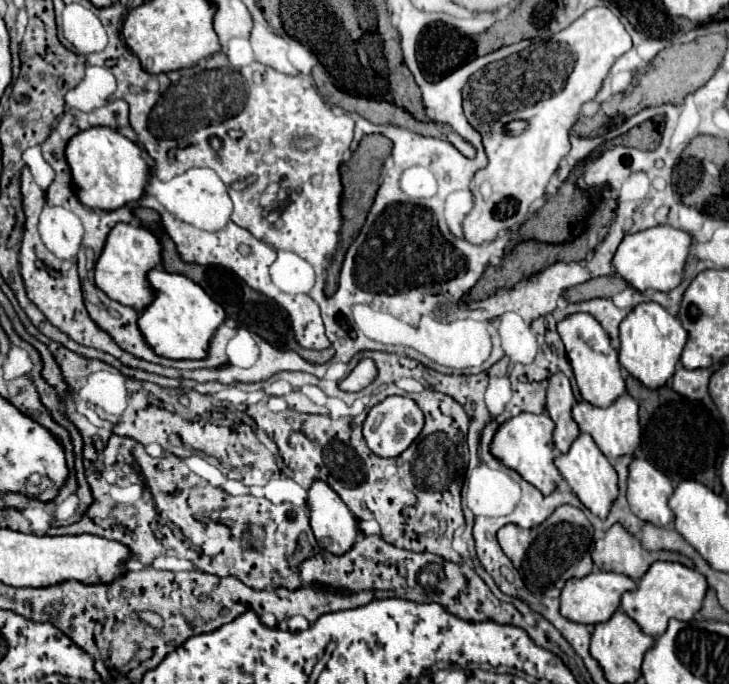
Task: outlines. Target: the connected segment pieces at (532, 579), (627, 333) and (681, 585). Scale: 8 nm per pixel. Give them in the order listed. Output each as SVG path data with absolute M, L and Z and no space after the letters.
M570 504L558 506L540 526L536 528L520 528L516 524L506 524L498 530L498 542L504 554L512 560L514 568L520 572L526 588L538 596L554 596L558 598L562 586L570 578L584 578L592 572L592 538L594 528L588 522L586 514Z
M642 302L620 324L620 364L646 388L660 388L674 376L686 340L688 334L676 316L658 302Z
M654 562L640 580L638 588L622 596L622 608L632 620L638 622L644 634L658 638L666 632L666 624L670 618L690 622L690 618L694 618L694 614L702 608L702 598L706 598L706 590L706 578L698 570L690 570L678 562Z

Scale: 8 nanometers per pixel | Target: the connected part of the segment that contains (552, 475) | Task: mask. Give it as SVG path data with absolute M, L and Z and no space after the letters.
M522 412L518 416L506 420L498 428L498 432L490 444L490 450L496 458L500 458L508 468L516 470L524 480L528 480L532 486L536 486L542 494L550 494L562 482L562 474L554 464L556 452L554 452L552 434L554 434L554 422L548 414Z

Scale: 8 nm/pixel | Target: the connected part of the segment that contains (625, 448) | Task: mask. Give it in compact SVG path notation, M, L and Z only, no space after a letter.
M624 394L620 396L614 404L610 404L608 408L598 408L592 406L588 402L578 402L572 408L572 416L576 420L576 424L580 426L582 432L588 432L594 442L598 444L598 448L608 456L608 458L616 458L616 456L624 456L624 454L632 454L638 446L640 446L640 438L642 438L642 430L640 430L640 420L638 420L638 402L630 396Z

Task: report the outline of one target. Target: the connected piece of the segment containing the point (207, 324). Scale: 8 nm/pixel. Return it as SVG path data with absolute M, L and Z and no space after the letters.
M154 268L148 274L152 288L156 290L154 302L144 308L138 318L140 332L152 350L164 358L176 360L198 360L206 358L206 346L210 346L210 338L214 338L218 326L226 320L226 312L218 302L214 302L202 286L184 274L172 274L162 268Z

